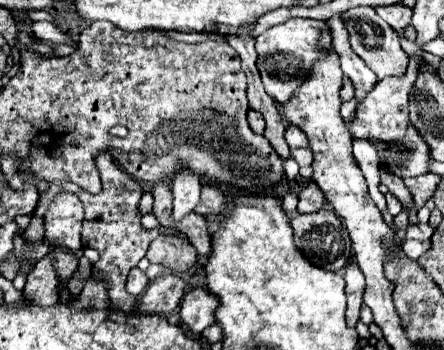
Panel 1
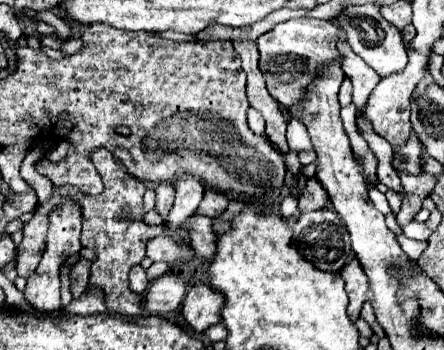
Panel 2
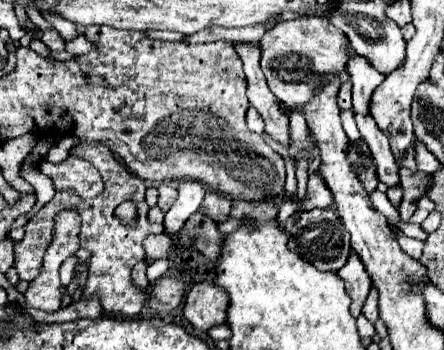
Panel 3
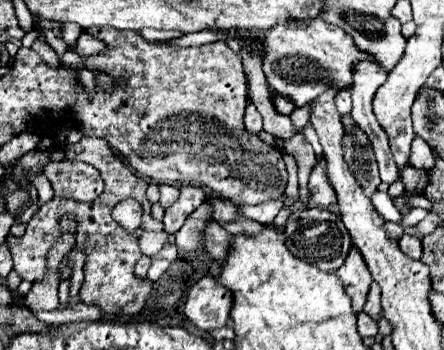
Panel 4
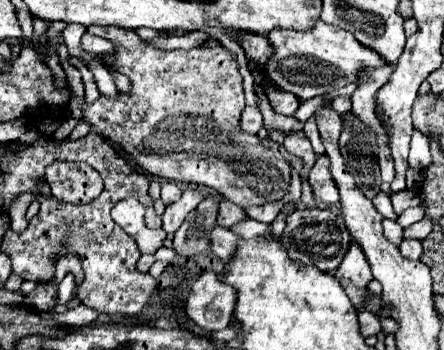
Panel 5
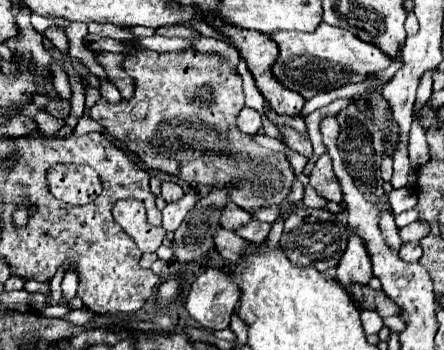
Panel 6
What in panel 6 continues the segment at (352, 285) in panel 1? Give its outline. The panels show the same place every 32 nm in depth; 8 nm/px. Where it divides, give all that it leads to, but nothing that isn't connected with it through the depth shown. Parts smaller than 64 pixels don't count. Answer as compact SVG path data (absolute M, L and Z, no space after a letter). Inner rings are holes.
M350 230L346 252L336 266L336 280L342 286L348 286L352 282L368 284L370 278L372 278L372 262L366 242L362 240L362 236L356 236L356 232Z

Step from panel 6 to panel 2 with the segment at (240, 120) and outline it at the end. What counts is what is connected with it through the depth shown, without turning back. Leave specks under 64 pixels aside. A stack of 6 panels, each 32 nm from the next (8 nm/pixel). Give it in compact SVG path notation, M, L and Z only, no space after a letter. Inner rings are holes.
M254 108L248 110L248 126L254 134L264 134L264 118Z

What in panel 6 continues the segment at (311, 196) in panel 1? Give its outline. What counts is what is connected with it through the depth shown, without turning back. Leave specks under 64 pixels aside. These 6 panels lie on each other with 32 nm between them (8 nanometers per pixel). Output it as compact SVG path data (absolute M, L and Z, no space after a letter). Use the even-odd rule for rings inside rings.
M322 154L310 174L310 184L316 188L318 194L322 194L326 200L342 202L342 190L340 180L336 178L332 170L332 158L328 154Z

